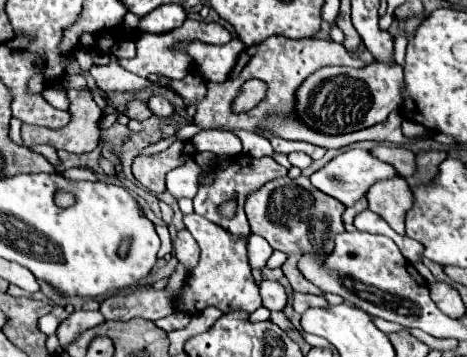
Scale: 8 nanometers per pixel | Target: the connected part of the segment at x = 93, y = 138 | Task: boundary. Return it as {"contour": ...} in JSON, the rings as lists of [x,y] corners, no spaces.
{"contour":[[[65,89],[67,93],[67,99],[69,99],[69,115],[71,115],[71,123],[67,123],[67,127],[61,127],[61,129],[45,129],[45,127],[35,127],[35,125],[23,125],[21,129],[21,137],[23,137],[23,143],[25,145],[51,145],[55,147],[57,151],[63,149],[63,151],[69,151],[69,153],[89,153],[93,151],[97,145],[99,145],[99,137],[101,137],[101,131],[97,127],[99,119],[101,119],[101,107],[93,101],[93,95],[89,89],[83,89],[83,91],[77,91],[77,89]]]}

